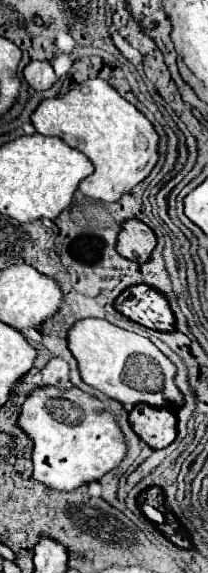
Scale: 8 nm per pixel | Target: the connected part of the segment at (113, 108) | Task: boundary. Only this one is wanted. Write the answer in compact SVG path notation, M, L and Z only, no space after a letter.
M89 78L61 98L43 100L31 120L39 134L61 138L93 162L95 172L79 186L79 190L93 200L121 200L151 174L159 160L159 134L153 124L101 78Z

